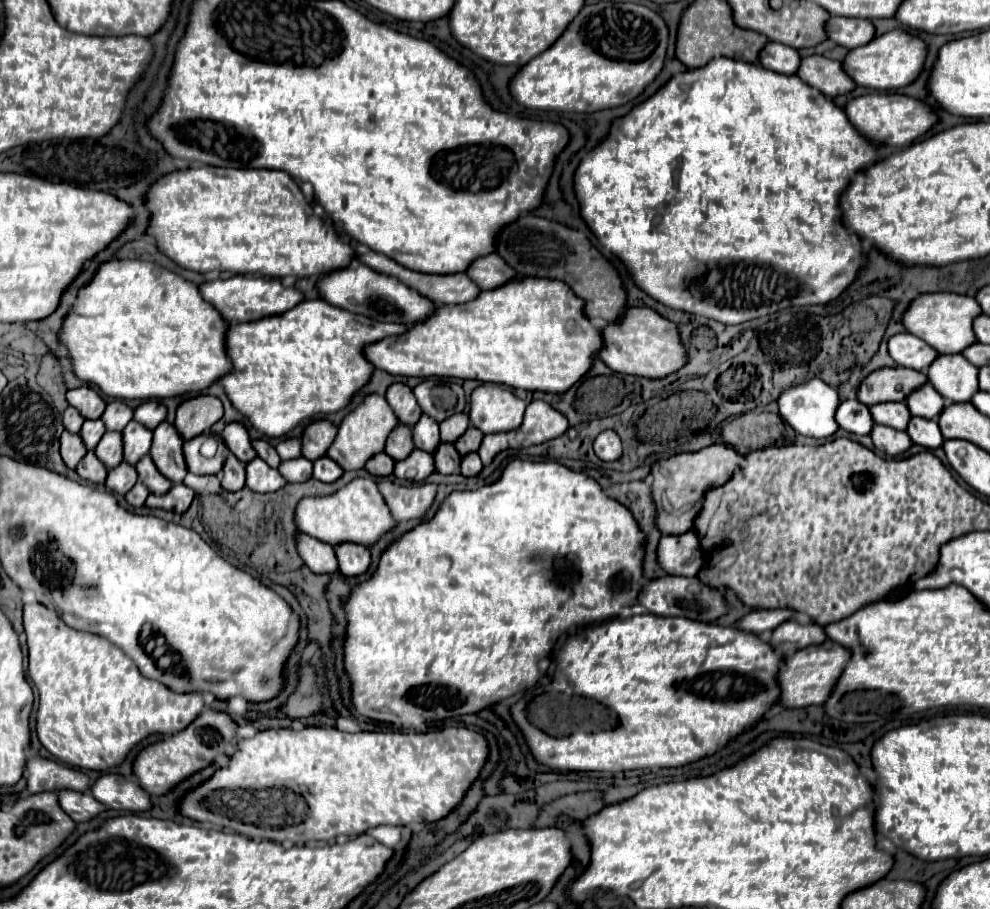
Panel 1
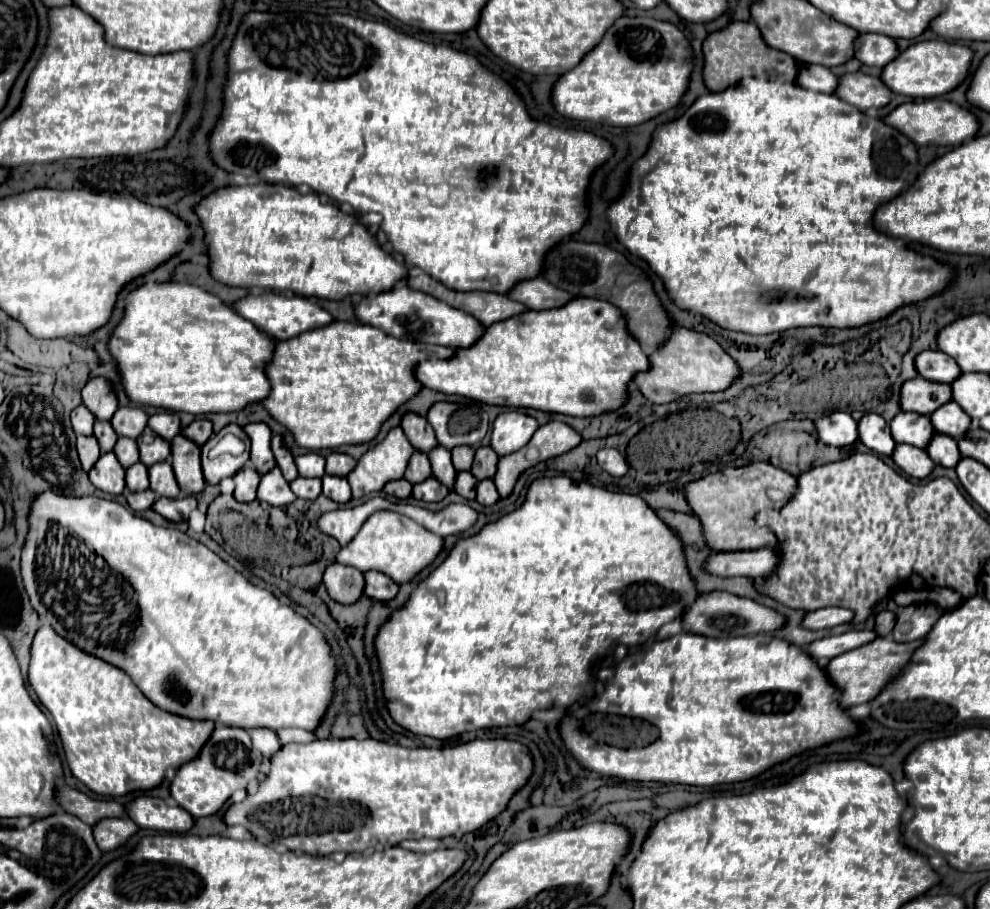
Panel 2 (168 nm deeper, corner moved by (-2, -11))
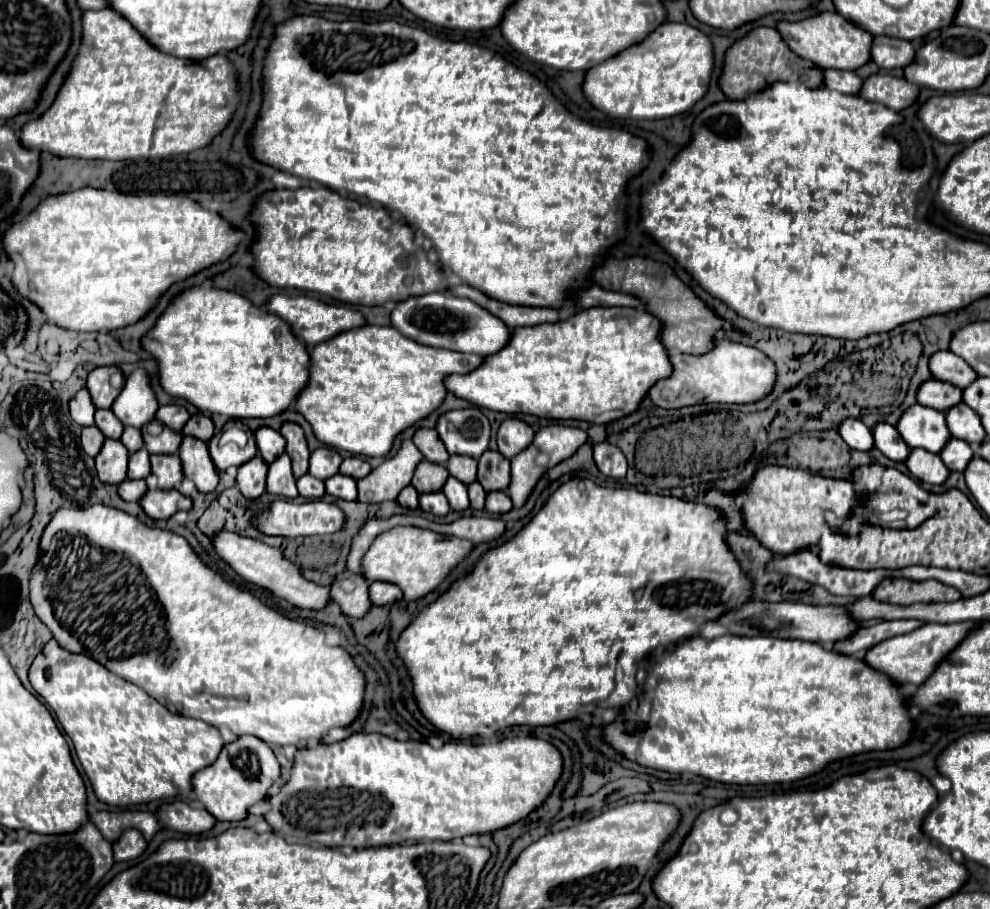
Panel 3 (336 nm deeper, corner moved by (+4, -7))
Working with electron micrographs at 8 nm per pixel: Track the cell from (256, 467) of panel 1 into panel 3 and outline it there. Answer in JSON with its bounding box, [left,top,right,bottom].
[268,453,298,499]

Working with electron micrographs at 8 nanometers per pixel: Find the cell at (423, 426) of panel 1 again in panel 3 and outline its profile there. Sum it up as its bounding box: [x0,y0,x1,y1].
[442,477,470,511]

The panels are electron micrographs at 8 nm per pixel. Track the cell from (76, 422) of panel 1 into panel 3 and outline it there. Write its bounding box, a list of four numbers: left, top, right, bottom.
[70,389,96,427]

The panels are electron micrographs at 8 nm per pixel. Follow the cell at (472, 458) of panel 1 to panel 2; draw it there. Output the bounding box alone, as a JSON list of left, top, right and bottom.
[476,479,500,505]

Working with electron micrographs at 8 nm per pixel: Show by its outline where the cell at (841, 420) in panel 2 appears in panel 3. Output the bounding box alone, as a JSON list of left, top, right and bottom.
[838,419,874,451]

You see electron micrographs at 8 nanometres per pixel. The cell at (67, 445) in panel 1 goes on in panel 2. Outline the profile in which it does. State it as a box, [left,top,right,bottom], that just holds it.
[76,437,100,471]

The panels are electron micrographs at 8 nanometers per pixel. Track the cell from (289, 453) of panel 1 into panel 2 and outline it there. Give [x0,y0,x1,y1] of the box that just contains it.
[294,453,324,477]

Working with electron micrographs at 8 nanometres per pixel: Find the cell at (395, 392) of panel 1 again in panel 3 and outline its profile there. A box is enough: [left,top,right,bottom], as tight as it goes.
[414,429,450,465]

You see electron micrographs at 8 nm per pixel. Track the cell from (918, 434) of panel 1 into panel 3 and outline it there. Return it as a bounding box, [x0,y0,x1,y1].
[940,439,974,471]

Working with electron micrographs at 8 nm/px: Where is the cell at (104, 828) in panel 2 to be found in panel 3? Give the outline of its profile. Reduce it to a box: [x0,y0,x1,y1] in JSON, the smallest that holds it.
[114,829,146,861]

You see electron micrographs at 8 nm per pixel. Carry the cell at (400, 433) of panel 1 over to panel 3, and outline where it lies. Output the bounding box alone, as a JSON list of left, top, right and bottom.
[412,461,450,493]

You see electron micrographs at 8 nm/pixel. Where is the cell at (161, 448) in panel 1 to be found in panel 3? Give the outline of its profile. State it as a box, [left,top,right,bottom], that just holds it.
[180,437,220,493]

